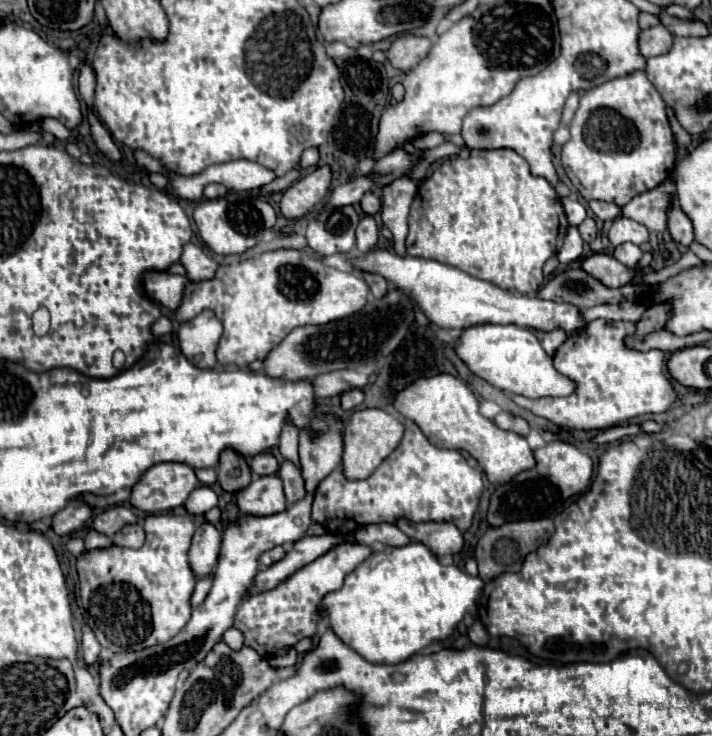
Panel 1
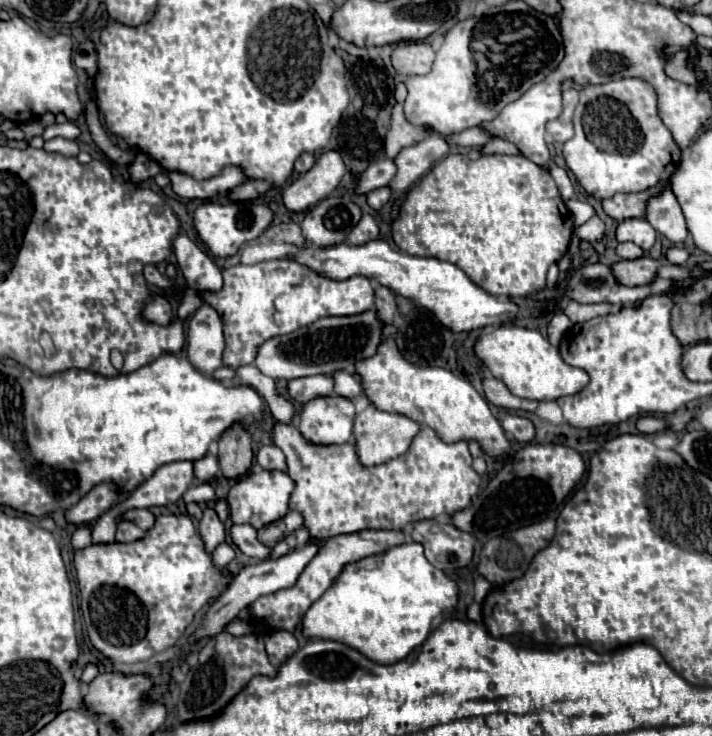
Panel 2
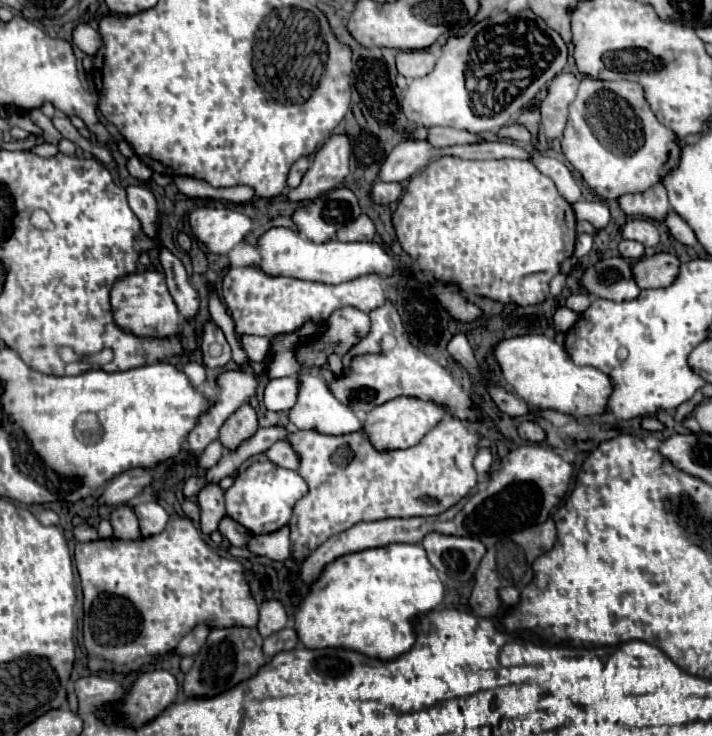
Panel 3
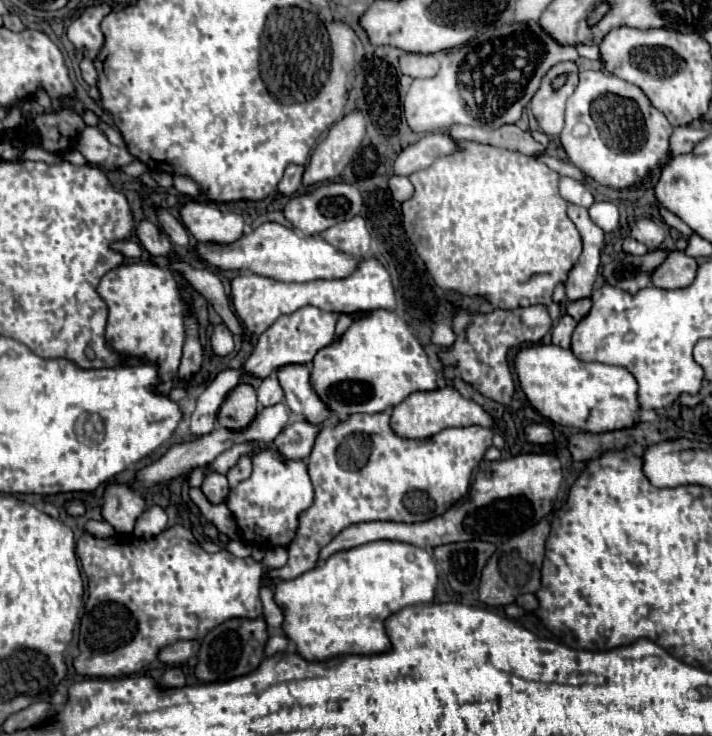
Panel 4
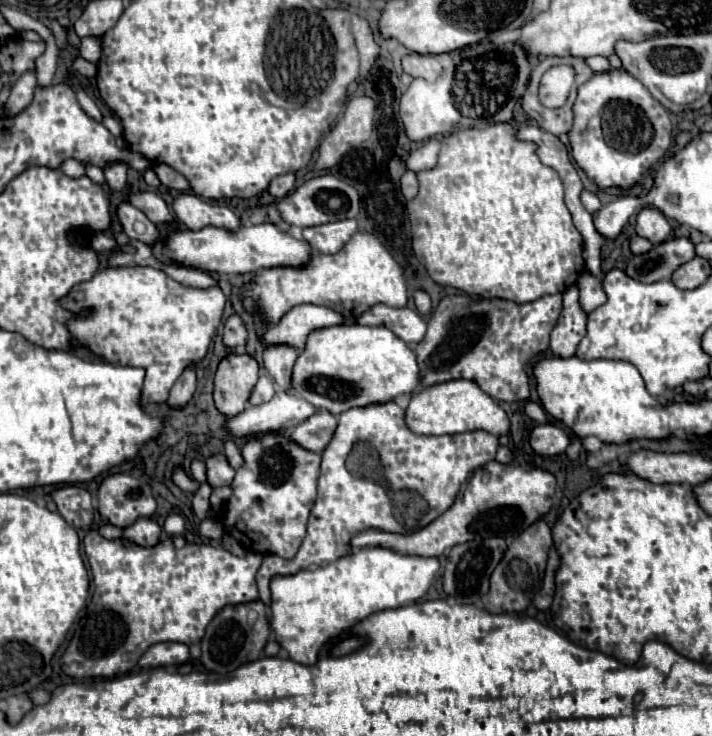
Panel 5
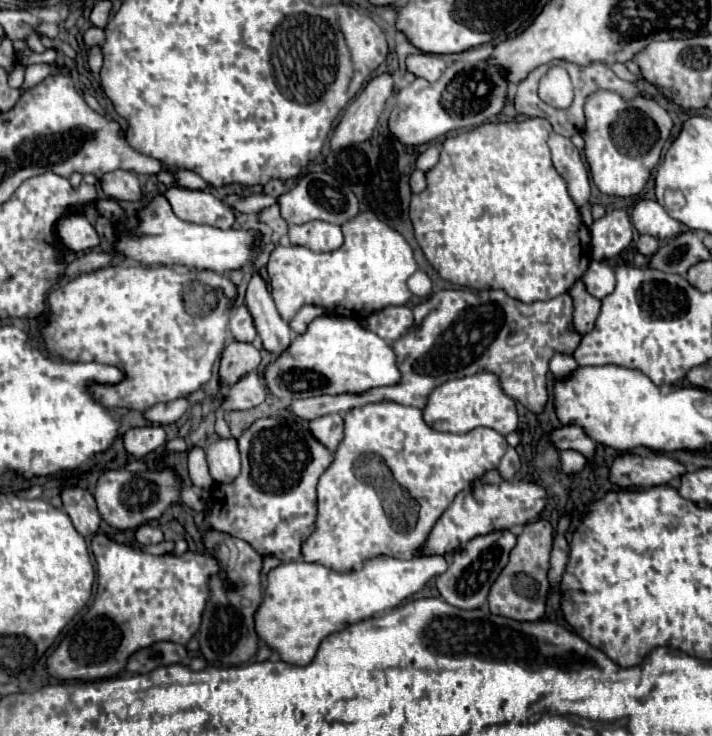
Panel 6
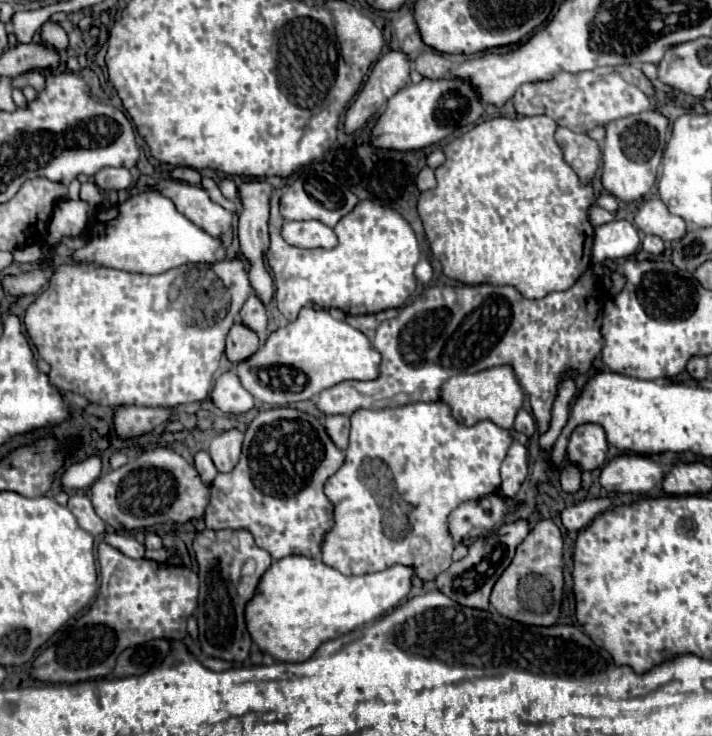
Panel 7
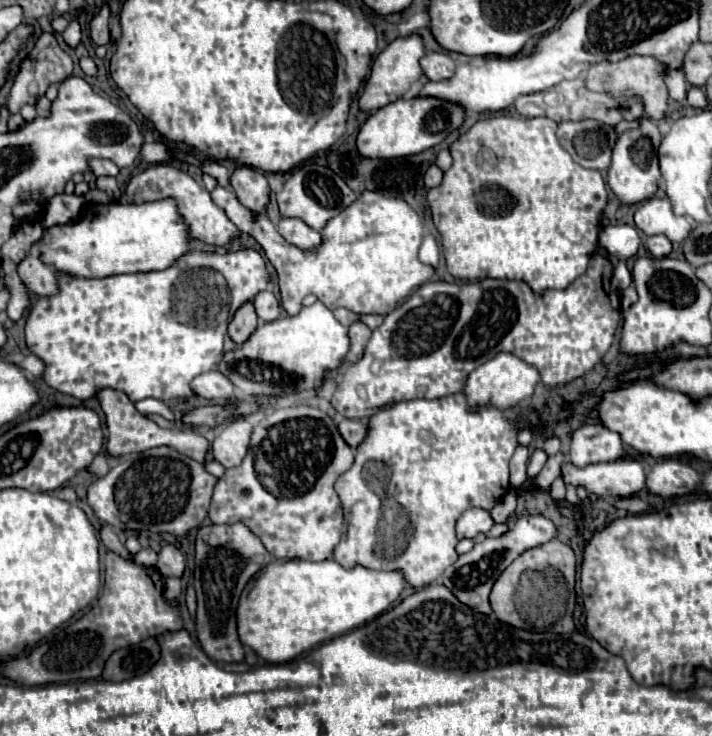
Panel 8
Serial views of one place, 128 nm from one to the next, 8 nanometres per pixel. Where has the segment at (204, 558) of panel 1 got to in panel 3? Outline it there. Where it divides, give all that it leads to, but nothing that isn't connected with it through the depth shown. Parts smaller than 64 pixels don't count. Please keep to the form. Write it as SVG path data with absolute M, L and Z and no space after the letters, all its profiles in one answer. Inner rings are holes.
M208 484L202 488L198 494L198 504L200 504L200 530L204 534L212 534L218 530L220 520L226 516L224 510L224 492L220 490L218 484Z

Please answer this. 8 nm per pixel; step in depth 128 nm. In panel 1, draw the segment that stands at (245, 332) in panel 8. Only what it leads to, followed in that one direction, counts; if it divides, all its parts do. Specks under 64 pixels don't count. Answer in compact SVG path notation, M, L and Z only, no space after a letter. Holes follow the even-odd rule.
M224 450L218 466L218 482L224 492L240 492L250 484L248 462L240 454Z

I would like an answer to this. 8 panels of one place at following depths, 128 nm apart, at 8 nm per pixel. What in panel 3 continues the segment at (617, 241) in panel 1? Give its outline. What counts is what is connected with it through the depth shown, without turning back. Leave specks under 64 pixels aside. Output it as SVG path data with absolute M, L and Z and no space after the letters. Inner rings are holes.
M632 218L624 224L622 228L622 238L626 240L636 240L644 246L656 246L660 240L660 234L656 230L656 226L650 220L644 218Z

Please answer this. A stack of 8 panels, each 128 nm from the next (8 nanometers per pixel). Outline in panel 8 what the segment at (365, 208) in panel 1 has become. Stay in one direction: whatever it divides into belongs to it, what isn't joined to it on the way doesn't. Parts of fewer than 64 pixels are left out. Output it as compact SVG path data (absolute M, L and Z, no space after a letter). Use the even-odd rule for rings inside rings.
M430 166L428 170L426 170L426 174L424 174L424 188L426 190L430 190L430 188L434 188L434 186L438 186L440 182L442 182L442 170L438 168L438 166Z

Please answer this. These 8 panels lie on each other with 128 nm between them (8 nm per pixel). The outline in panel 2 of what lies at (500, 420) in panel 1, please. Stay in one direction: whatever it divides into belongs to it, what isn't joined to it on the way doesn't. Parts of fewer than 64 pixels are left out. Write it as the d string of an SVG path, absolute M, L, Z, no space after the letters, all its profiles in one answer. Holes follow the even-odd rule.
M508 414L502 420L502 426L518 442L532 442L532 438L534 438L534 426L532 426L532 422L528 418Z

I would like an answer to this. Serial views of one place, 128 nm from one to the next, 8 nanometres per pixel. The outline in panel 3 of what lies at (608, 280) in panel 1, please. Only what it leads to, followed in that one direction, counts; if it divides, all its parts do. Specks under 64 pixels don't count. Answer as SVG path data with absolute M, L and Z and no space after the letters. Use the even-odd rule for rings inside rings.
M654 254L632 262L632 274L640 288L670 286L678 274L678 258L674 254Z

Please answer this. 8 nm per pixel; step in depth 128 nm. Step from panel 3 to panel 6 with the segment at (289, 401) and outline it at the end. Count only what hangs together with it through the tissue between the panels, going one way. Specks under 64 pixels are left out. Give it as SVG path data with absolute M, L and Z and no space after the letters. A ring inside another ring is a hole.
M250 372L246 378L228 388L224 404L218 408L218 414L226 410L248 410L266 400L266 388L258 372Z

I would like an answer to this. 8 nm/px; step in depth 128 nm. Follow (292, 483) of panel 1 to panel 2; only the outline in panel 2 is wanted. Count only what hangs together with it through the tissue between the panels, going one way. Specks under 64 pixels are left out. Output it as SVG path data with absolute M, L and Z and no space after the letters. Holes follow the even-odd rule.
M276 424L272 440L286 456L286 474L296 482L290 510L298 510L304 516L304 526L316 542L366 528L404 530L412 522L452 516L468 508L480 488L480 476L472 468L468 444L444 444L428 426L420 428L404 456L372 468L364 468L358 462L352 442L314 446L302 438L296 426Z

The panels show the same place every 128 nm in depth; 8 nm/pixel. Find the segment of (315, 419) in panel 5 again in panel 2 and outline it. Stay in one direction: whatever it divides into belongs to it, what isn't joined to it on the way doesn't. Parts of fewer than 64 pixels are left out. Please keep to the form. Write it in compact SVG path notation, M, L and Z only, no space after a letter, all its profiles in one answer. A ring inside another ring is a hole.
M262 446L256 454L256 460L258 464L264 468L264 470L286 470L286 460L284 460L284 454L278 446Z

